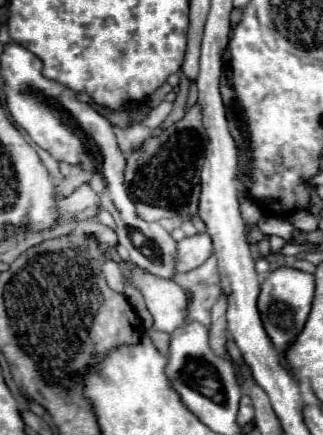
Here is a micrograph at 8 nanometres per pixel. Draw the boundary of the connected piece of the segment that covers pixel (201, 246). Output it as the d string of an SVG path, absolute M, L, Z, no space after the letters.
M207 232L185 238L177 246L177 272L199 268L213 254L213 240Z

